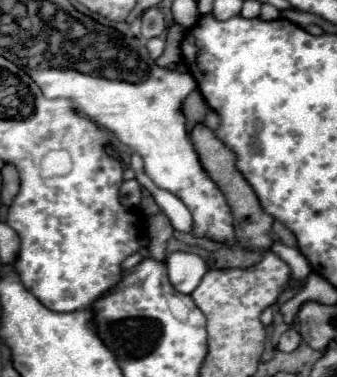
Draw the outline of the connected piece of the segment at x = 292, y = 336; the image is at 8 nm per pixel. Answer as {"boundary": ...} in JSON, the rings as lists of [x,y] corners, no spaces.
{"boundary":[[[289,328],[287,332],[283,332],[281,338],[279,338],[279,350],[281,352],[293,352],[299,344],[301,344],[301,336],[293,328]]]}

